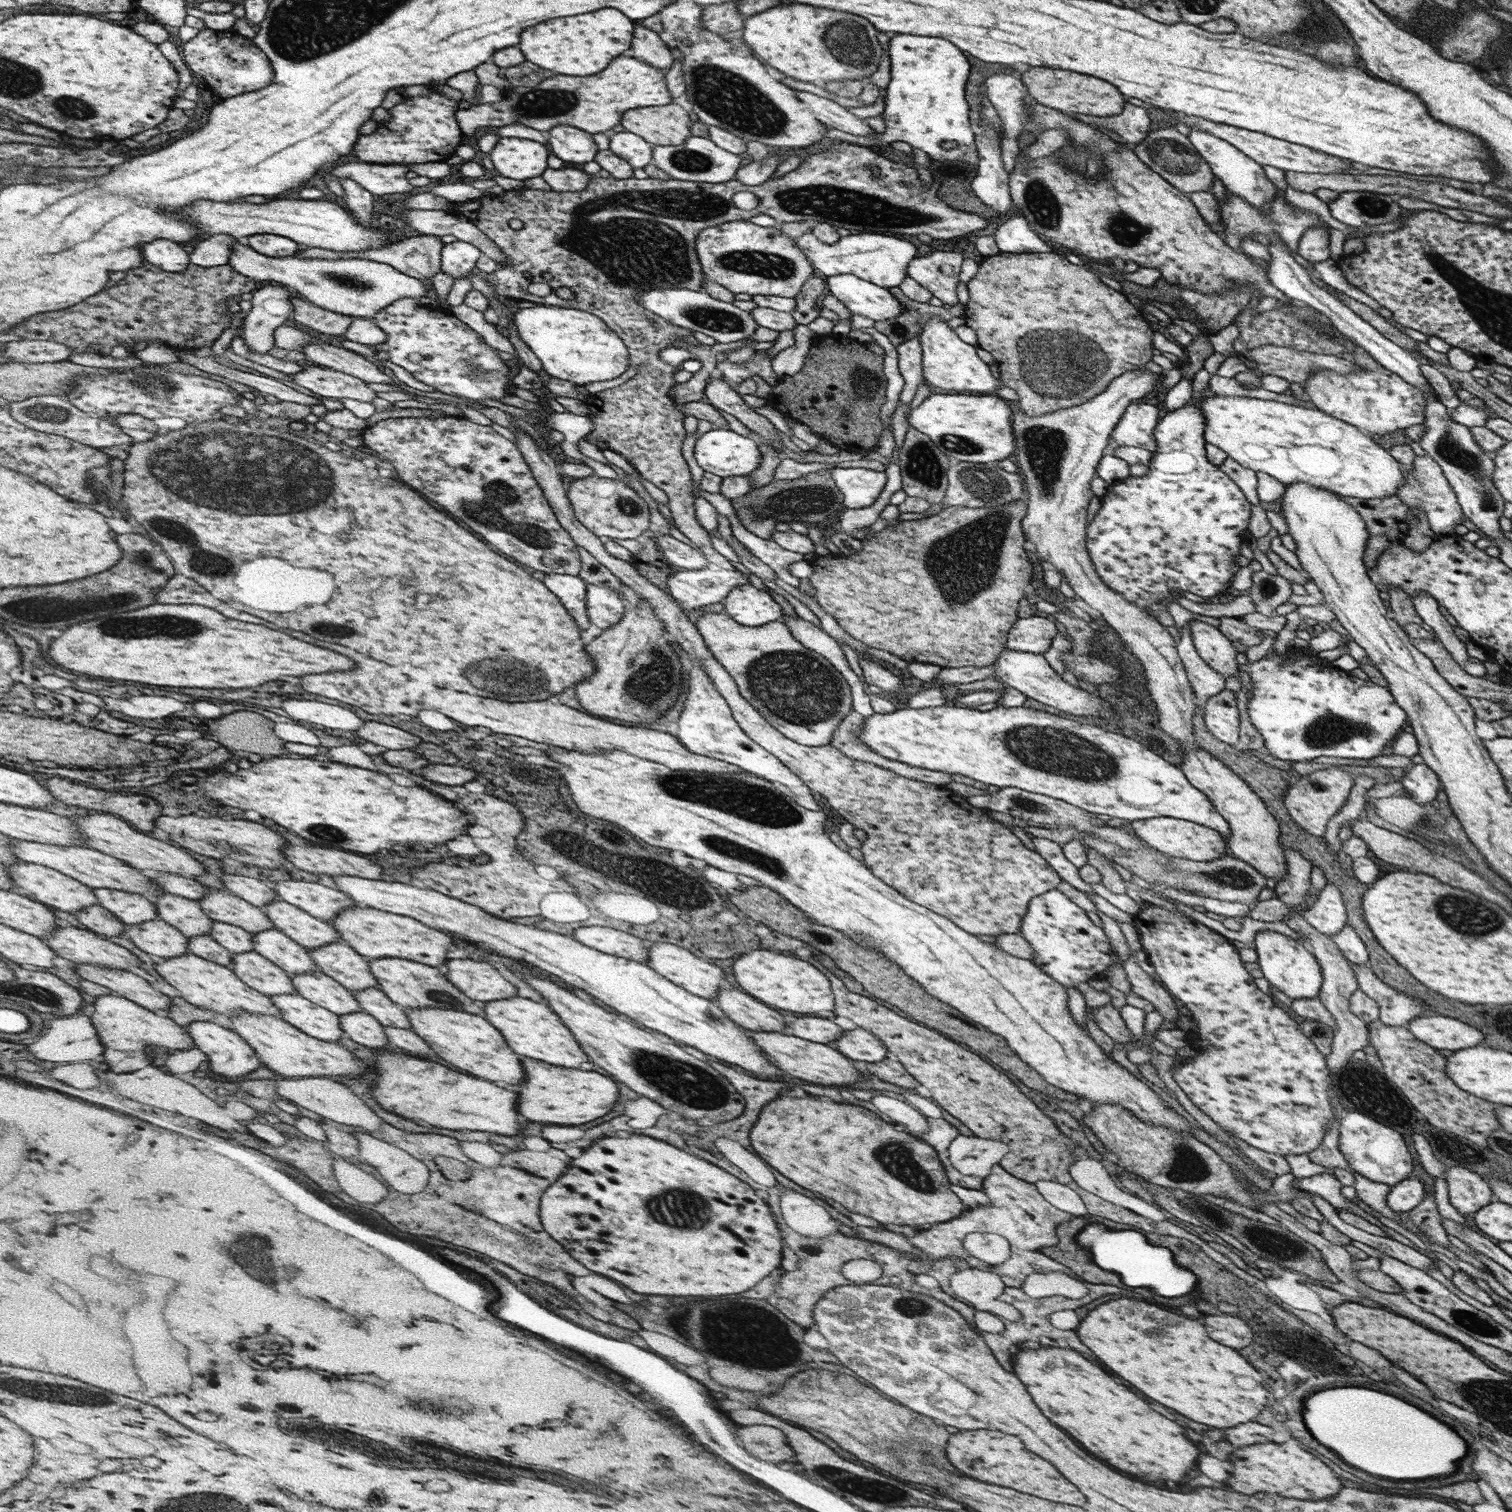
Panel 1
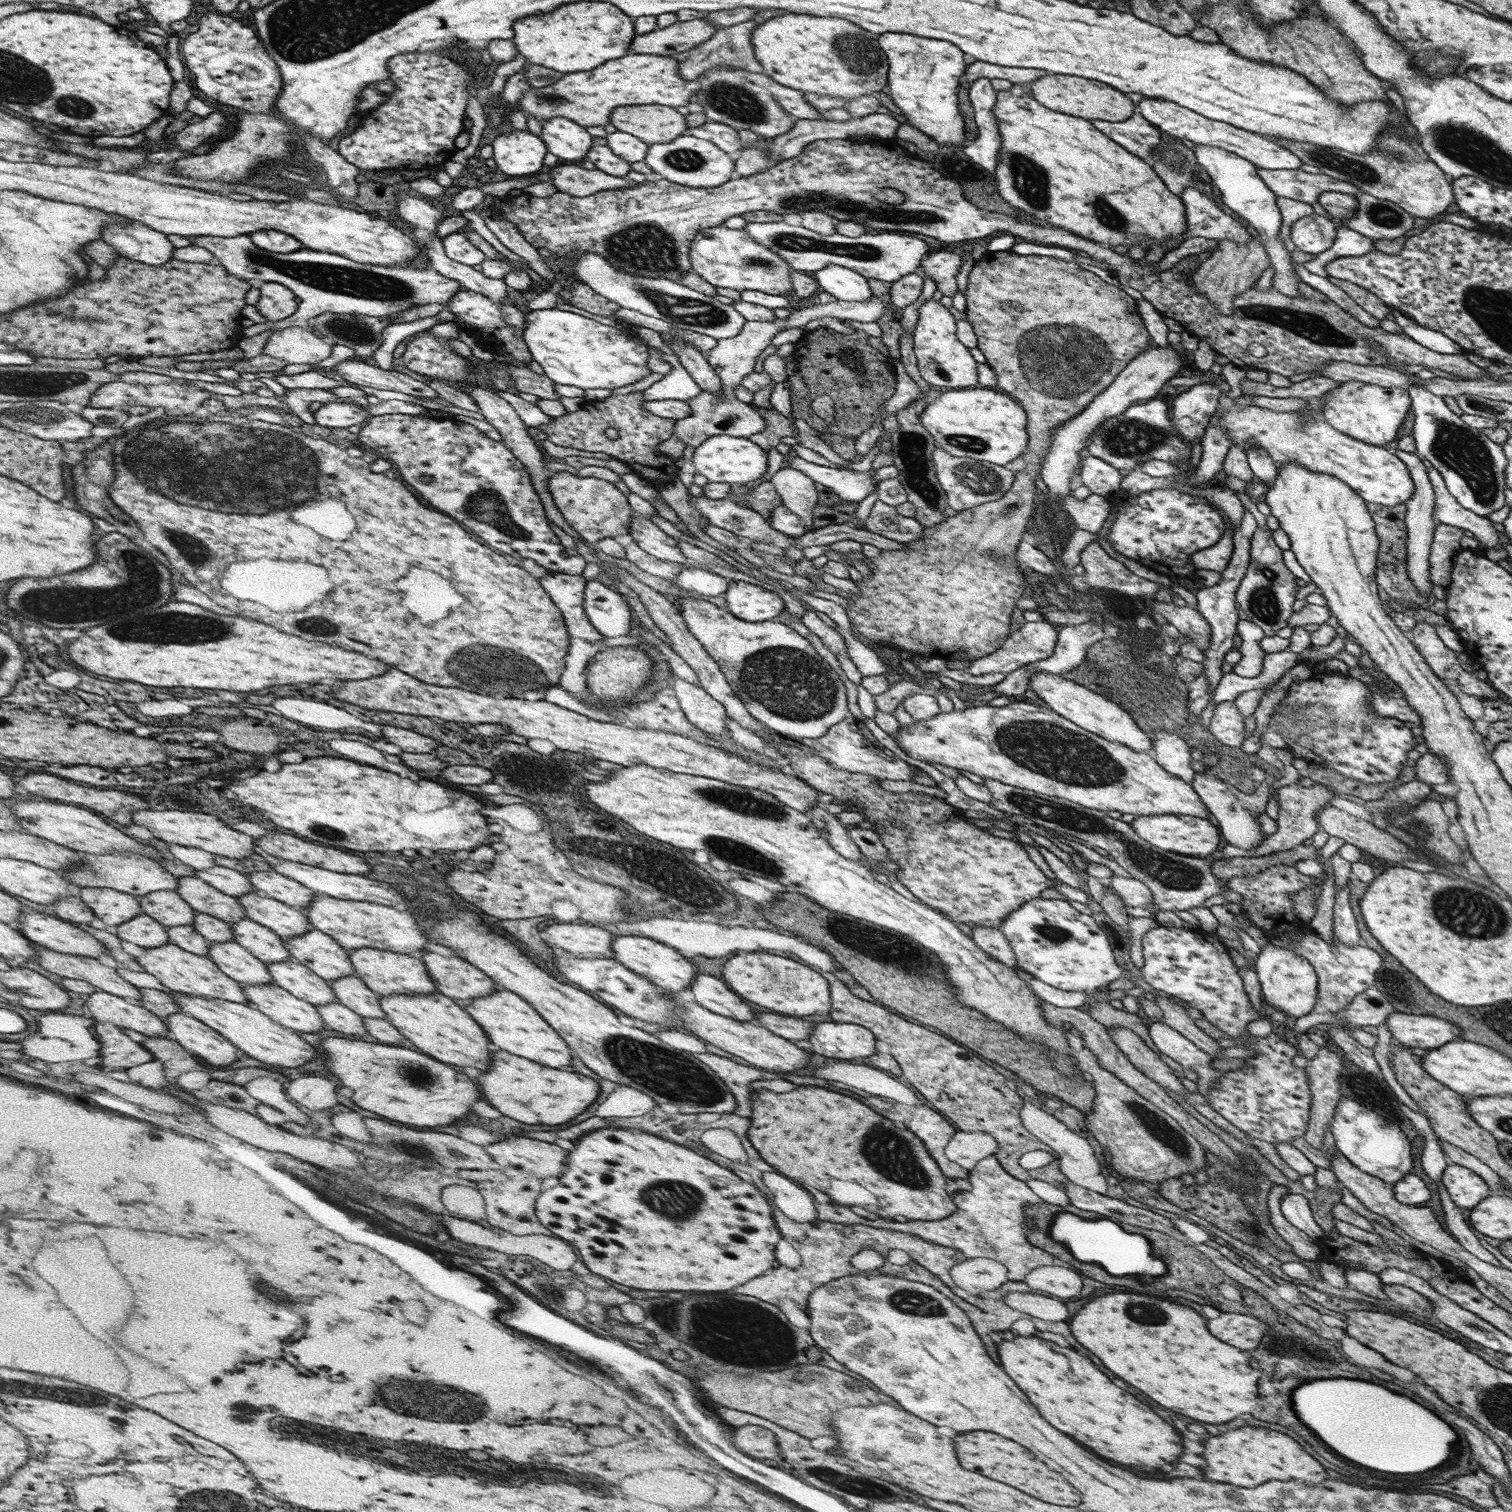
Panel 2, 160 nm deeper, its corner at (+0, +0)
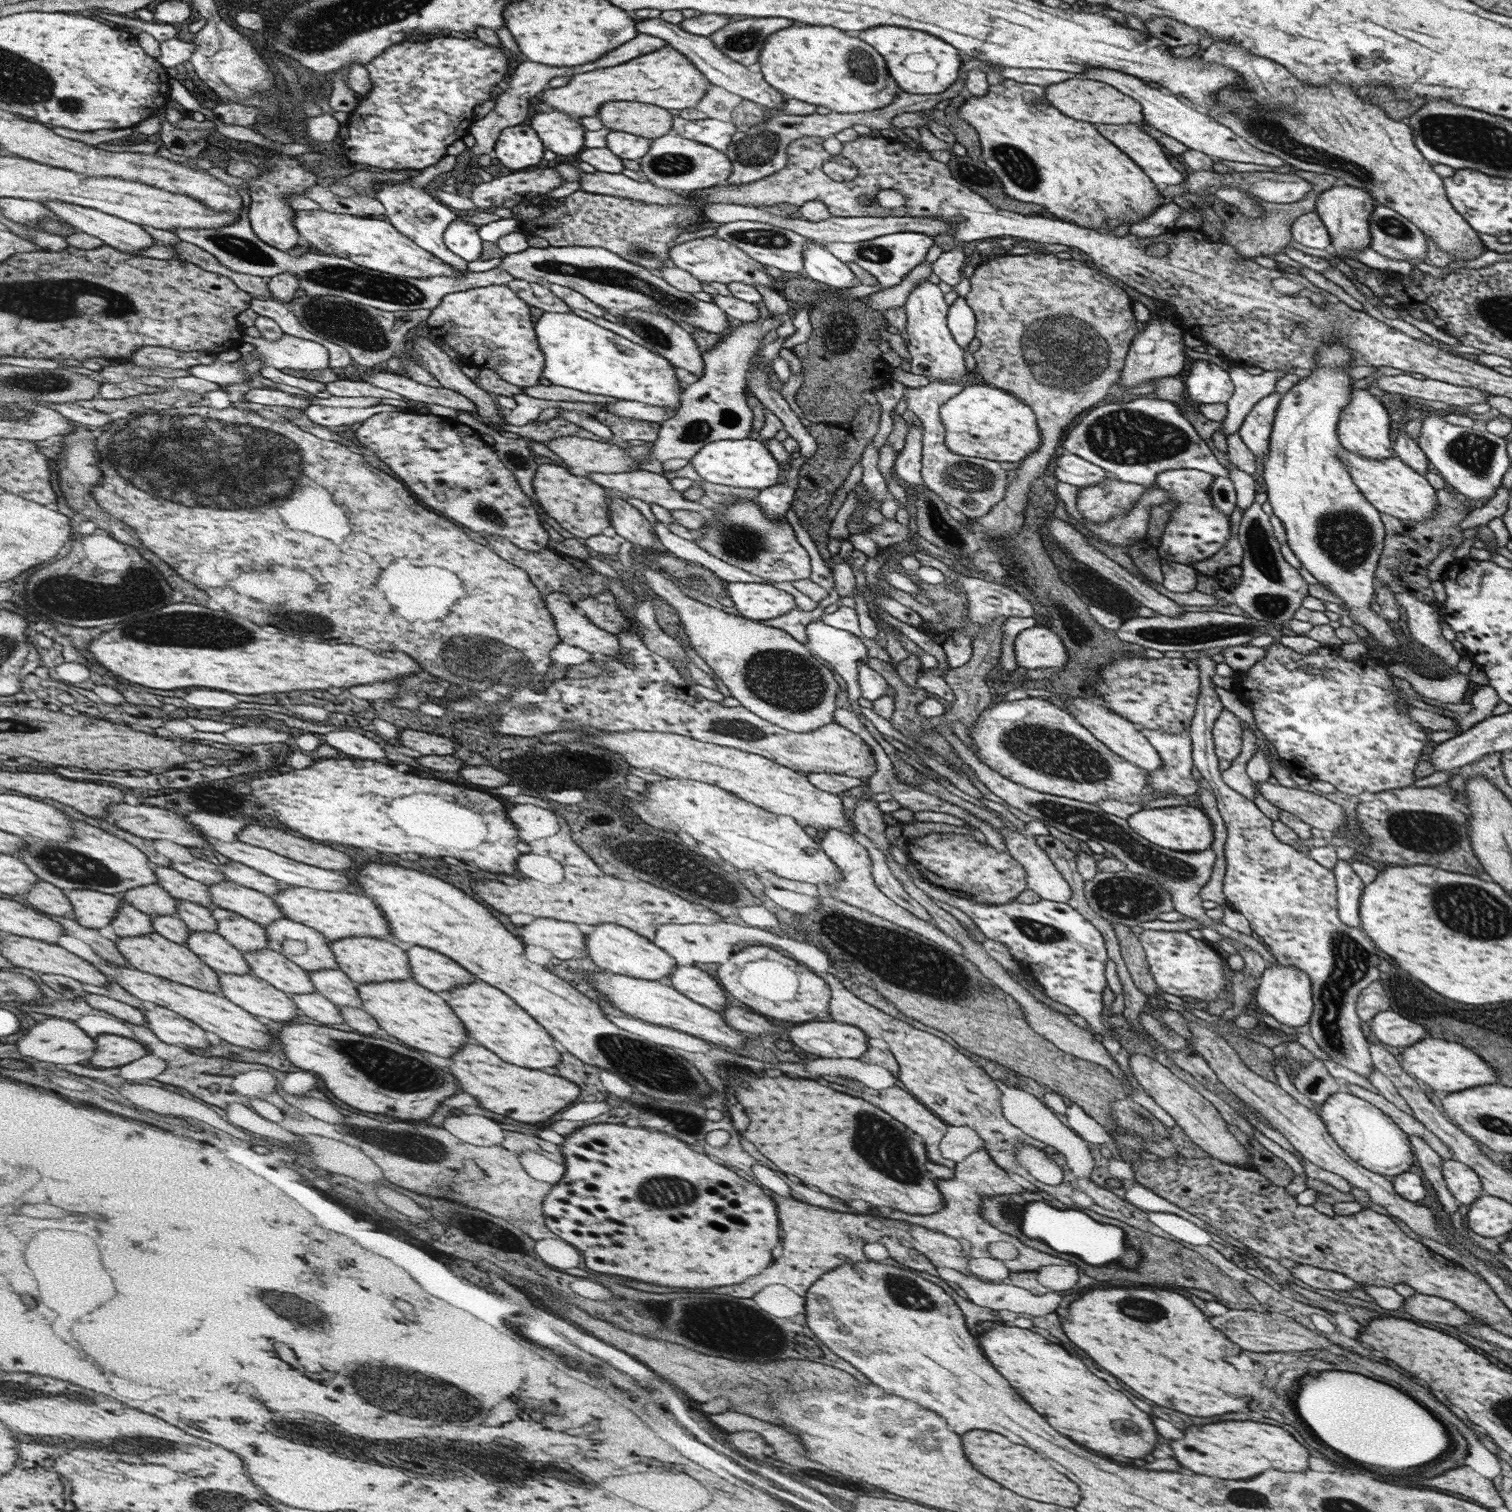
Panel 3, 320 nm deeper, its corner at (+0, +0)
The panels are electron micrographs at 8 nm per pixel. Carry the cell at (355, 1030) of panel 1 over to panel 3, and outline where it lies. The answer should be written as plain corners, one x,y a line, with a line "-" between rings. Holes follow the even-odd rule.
311,992
310,994
293,994
289,995
298,1007
298,1010
304,1016
316,1020
320,1025
342,1024
344,1022
338,1006
330,1003
330,1001
322,996
319,992

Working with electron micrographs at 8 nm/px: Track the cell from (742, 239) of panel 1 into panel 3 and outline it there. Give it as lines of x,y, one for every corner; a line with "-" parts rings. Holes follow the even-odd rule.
714,235
674,245
670,250
669,258
674,267
689,272
700,282
721,282
726,285
729,282
741,282
753,287
764,285
765,287
774,288
777,280
777,278
770,277
764,271
766,265
754,261
754,258
750,258
738,246
734,246
732,243

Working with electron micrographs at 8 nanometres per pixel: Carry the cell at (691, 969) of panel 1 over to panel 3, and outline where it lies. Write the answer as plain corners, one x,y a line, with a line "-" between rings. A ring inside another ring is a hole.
604,923
594,925
594,930
586,935
586,949
595,965
610,974
630,975
632,978
652,979
670,985
669,976
678,966
676,960
662,948
655,946
637,932
619,924

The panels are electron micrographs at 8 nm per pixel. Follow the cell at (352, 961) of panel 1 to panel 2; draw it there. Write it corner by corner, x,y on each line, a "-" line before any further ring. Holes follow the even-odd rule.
310,929
296,938
283,938
284,947
292,958
310,968
328,982
355,975
354,967
345,950
332,936

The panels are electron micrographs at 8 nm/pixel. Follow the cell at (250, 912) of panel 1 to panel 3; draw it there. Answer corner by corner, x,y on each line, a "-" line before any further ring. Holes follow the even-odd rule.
155,865
153,869
157,876
157,884
164,888
170,896
201,904
210,910
216,908
209,897
208,885
188,878
172,867

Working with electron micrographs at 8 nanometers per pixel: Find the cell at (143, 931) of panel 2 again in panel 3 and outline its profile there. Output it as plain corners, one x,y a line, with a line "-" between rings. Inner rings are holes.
126,900
121,904
120,912
111,925
117,936
122,938
144,936
154,931
151,916

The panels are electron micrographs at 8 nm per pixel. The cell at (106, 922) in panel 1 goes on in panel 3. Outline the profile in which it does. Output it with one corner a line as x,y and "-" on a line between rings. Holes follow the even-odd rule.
42,881
38,883
29,893
24,895
36,909
44,913
56,916
75,918
75,908
70,897
63,888
55,884

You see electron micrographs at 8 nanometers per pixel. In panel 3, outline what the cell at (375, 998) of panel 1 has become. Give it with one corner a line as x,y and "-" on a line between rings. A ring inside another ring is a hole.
342,970
308,971
315,991
325,996
330,1003
338,1007
362,1009
364,1002
359,997
358,983
348,978

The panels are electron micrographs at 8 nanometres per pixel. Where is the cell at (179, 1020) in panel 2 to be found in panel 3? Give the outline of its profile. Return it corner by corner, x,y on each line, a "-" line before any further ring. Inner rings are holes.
151,1005
143,1009
147,1027
162,1042
169,1045
181,1045
194,1048
206,1048
210,1045
206,1030
191,1019
168,1010
168,1007

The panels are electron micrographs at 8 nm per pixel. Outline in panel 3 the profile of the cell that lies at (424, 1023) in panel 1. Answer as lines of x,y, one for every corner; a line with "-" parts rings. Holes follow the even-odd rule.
414,980
359,983
358,991
364,1002
362,1009
372,1015
382,1030
405,1045
450,1058
462,1044
470,1042
462,1022
450,1010
443,994
428,990

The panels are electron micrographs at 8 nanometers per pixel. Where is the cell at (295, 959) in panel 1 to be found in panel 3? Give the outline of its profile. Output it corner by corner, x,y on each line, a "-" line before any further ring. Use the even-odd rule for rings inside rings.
216,907
211,910
217,922
217,933
243,953
268,948
266,928
244,915

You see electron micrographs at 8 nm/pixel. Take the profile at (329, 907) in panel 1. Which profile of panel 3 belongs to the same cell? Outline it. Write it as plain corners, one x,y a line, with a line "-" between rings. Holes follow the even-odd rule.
230,861
223,864
220,869
225,874
227,881
251,887
270,896
274,896
280,889
288,887
288,885
280,883
275,878
238,861

